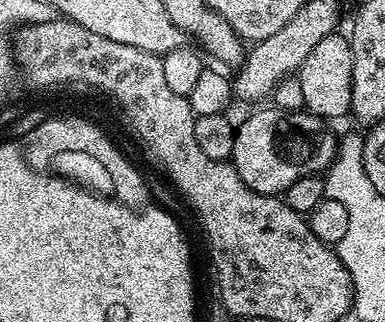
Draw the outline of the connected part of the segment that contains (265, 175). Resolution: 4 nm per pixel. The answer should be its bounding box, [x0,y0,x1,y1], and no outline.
[231,108,339,195]

